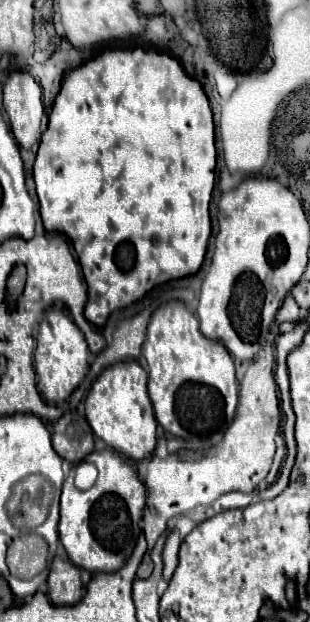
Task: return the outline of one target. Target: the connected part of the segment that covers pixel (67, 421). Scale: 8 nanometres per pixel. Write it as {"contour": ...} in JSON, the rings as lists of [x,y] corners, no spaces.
{"contour":[[[76,410],[64,412],[62,418],[54,422],[52,446],[64,460],[76,464],[94,450],[94,432]]]}

